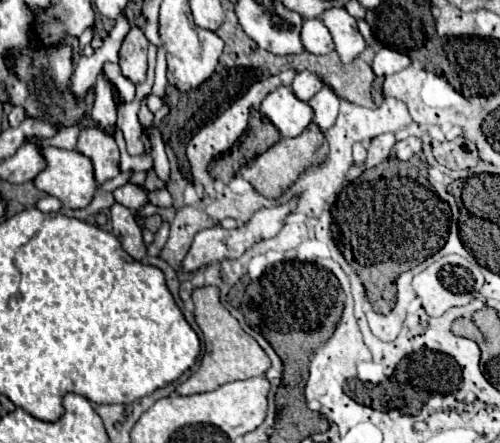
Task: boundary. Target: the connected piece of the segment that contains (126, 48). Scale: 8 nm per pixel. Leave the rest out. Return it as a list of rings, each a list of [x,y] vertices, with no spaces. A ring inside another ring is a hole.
[[[132,26],[120,48],[120,70],[134,84],[146,78],[146,50],[148,50],[148,40],[142,28]]]

